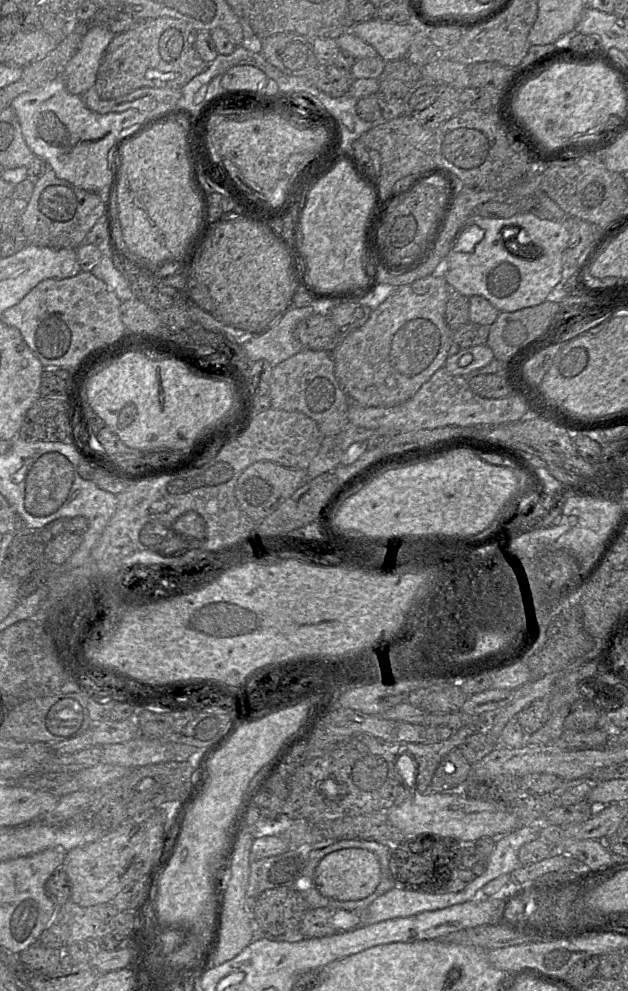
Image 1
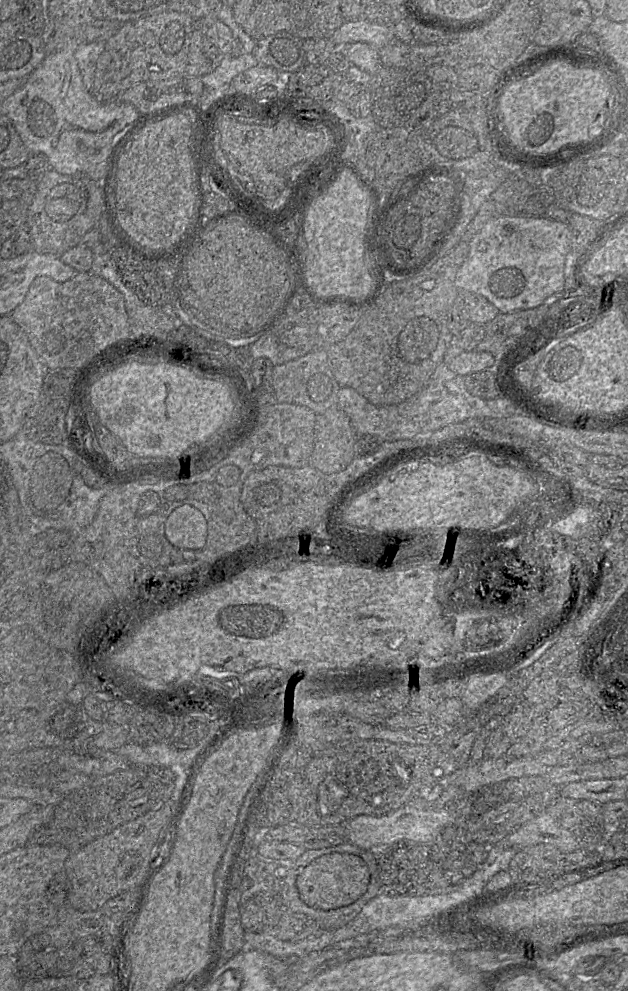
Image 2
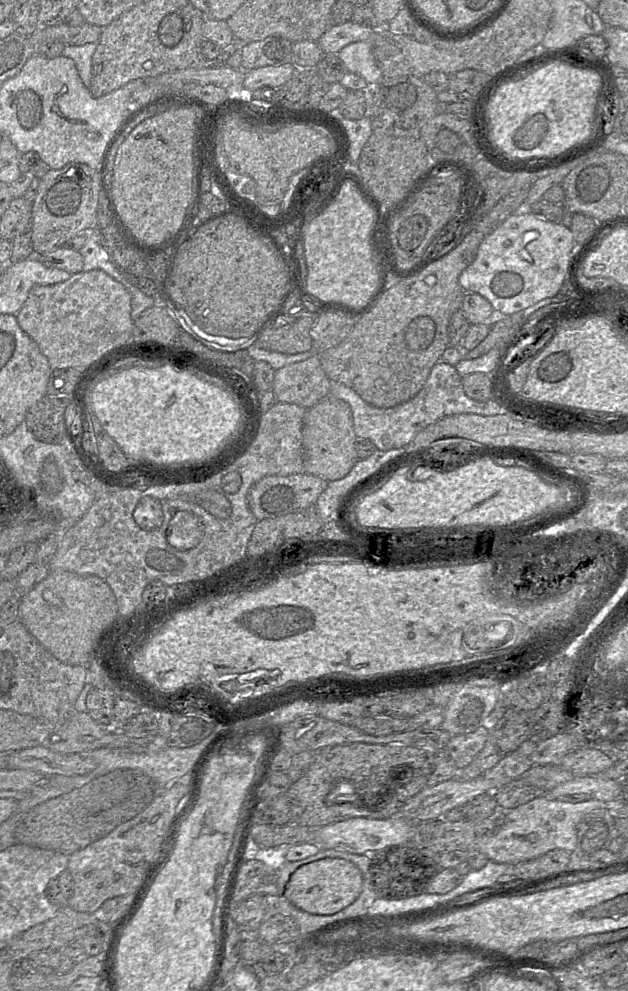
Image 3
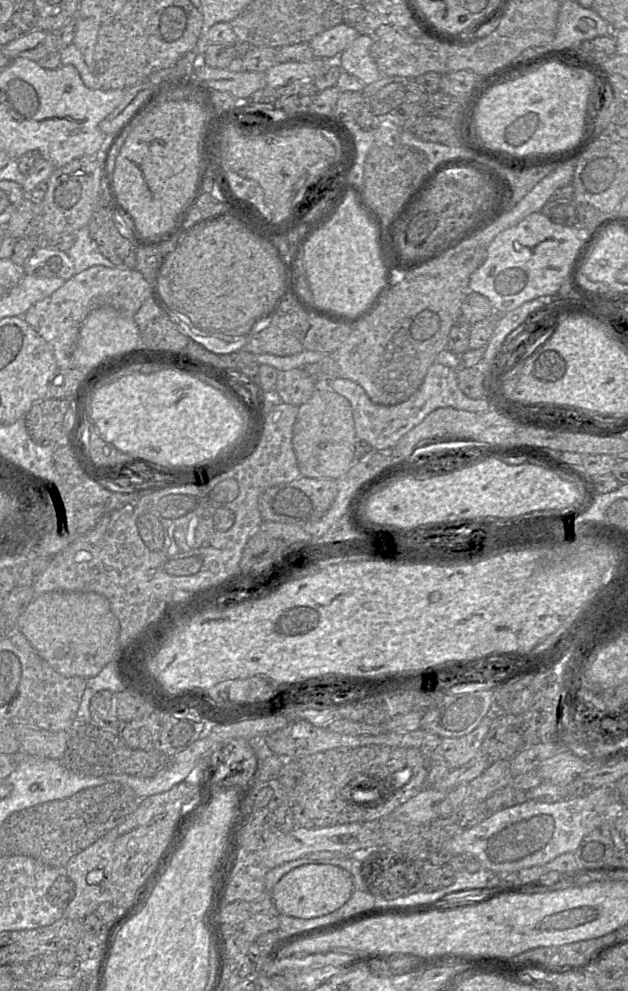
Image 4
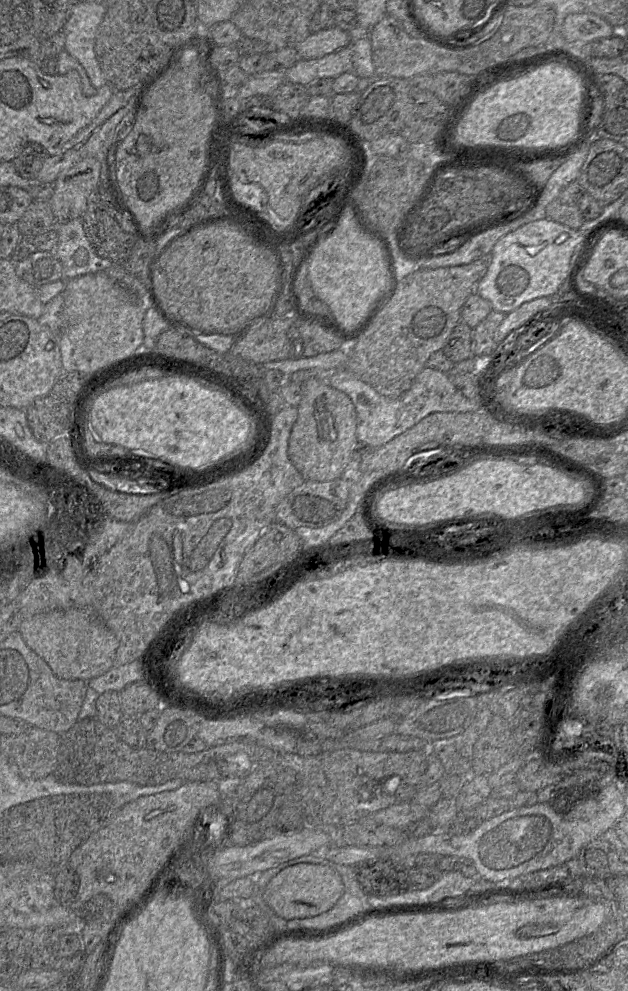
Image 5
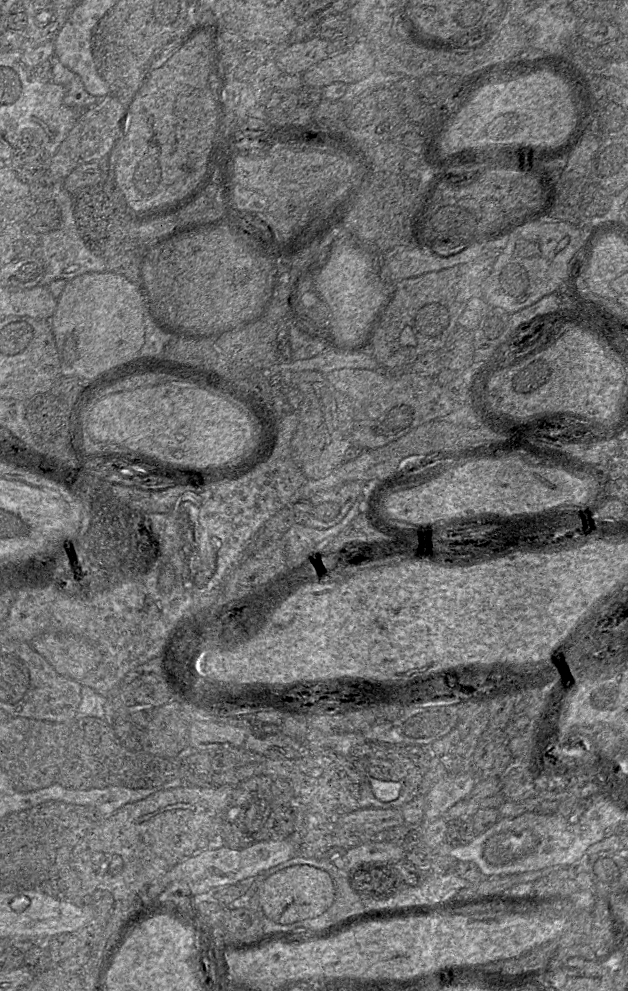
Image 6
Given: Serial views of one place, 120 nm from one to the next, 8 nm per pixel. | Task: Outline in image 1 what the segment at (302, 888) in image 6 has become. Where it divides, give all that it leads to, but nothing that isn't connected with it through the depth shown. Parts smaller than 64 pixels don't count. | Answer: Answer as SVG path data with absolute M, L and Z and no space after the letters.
M343 848L324 856L314 871L313 882L326 897L341 901L363 899L372 894L381 881L381 868L377 856L368 849Z

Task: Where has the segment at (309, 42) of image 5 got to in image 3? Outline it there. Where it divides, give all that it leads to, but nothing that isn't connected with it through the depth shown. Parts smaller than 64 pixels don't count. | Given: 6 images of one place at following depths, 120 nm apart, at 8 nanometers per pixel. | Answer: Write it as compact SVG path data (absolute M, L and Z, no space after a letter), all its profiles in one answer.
M348 21L332 25L317 41L324 54L338 54L345 46L359 42L370 41L375 29L372 27Z

